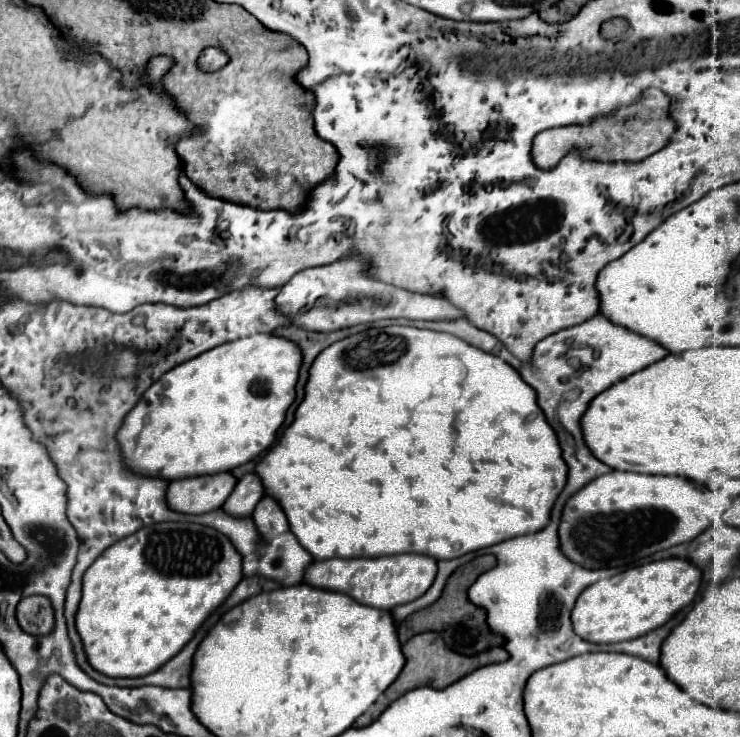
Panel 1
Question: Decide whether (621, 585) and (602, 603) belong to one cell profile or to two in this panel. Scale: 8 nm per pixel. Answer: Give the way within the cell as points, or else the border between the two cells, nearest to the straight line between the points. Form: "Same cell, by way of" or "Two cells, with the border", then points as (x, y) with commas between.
Same cell, by way of (604, 605)

